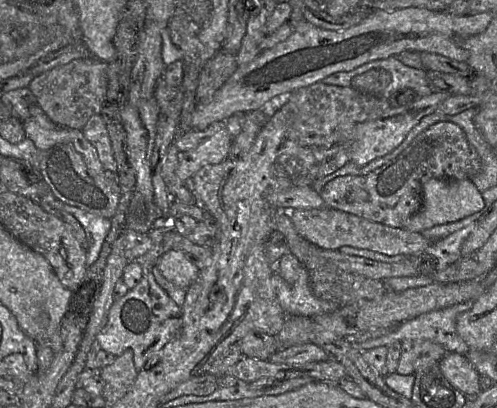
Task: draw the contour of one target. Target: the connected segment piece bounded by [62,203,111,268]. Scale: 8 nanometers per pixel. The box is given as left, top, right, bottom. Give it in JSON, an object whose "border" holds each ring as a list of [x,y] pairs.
{"border":[[[63,203],[62,208],[79,222],[86,234],[88,242],[88,249],[86,251],[87,268],[98,258],[103,242],[110,231],[111,220],[65,203]]]}

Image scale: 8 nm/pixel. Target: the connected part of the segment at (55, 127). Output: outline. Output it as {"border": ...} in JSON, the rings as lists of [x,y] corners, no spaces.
{"border":[[[38,114],[23,122],[24,132],[36,148],[46,151],[56,144],[71,142],[68,128],[60,126],[46,114]]]}

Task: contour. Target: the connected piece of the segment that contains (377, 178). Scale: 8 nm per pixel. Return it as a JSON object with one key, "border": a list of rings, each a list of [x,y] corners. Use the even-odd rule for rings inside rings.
{"border":[[[439,122],[419,134],[411,144],[397,157],[367,175],[346,175],[329,181],[319,193],[326,207],[363,217],[373,222],[379,222],[391,227],[401,228],[406,221],[418,212],[423,205],[422,187],[431,179],[462,180],[471,179],[481,170],[481,159],[476,149],[468,142],[467,137],[457,124]],[[353,189],[364,189],[369,199],[362,202],[348,202],[347,195]]]}

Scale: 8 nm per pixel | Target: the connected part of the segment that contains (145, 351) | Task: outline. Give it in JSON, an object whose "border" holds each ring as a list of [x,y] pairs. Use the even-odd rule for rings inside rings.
{"border":[[[152,229],[149,236],[152,240],[151,248],[137,258],[138,263],[142,265],[142,277],[139,283],[122,298],[113,302],[109,310],[108,321],[96,337],[96,344],[116,357],[126,349],[132,349],[134,364],[138,372],[144,368],[153,354],[159,352],[167,342],[175,337],[182,324],[181,307],[158,285],[152,273],[156,259],[165,253],[163,229]]]}

